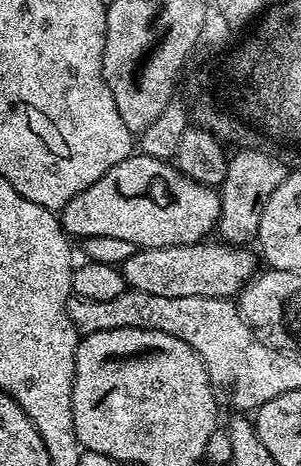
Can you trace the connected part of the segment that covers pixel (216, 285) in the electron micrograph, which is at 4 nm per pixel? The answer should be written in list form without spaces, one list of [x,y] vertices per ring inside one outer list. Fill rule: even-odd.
[[[228,242],[209,243],[142,248],[131,254],[131,258],[124,260],[119,267],[126,285],[134,292],[151,294],[159,298],[236,297],[258,271],[258,257],[253,257],[245,246],[236,246]]]

